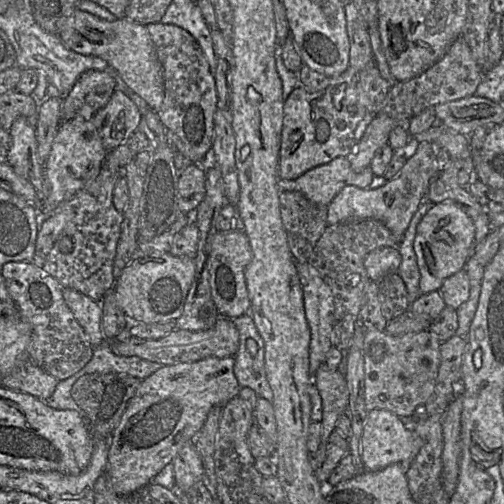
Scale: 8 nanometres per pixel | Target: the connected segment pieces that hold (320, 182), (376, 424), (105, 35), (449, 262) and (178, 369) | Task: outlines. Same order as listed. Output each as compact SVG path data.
M340 156L329 163L321 164L308 170L296 179L279 179L277 186L279 191L298 191L310 201L323 206L328 206L343 187L353 185L365 189L369 187L373 177L374 174L370 166L357 173L352 170L348 158Z
M373 409L367 413L361 438L364 470L378 471L395 463L409 465L421 446L421 438L396 414L384 409Z
M76 8L60 20L58 35L69 49L82 55L104 59L125 85L139 95L151 110L157 112L160 109L164 100L163 68L145 25L126 17L106 21Z
M454 202L433 204L419 222L414 239L421 293L439 291L446 278L464 269L474 245L475 225L473 220Z
M228 356L163 365L141 380L135 395L129 400L119 423L110 435L105 473L110 477L116 494L127 495L150 483L164 466L173 461L186 443L193 442L214 406L223 407L230 399L239 395L240 386L233 371L234 362L234 357Z

